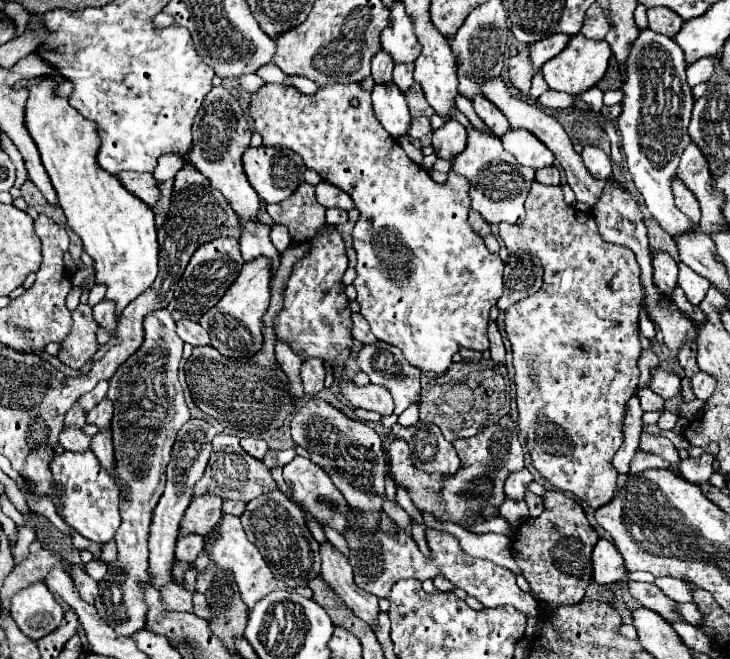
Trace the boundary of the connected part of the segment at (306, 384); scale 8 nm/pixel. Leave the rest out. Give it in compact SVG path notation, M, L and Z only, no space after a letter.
M309 359L301 365L301 381L303 381L303 389L307 395L315 395L323 389L325 371L327 367L321 359Z

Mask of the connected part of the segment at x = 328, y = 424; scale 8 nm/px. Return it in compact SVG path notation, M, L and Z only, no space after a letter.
M315 397L309 399L291 419L291 437L295 441L295 445L303 447L309 451L309 459L323 467L323 471L331 477L333 485L343 493L345 501L351 503L351 507L363 507L363 511L371 511L371 507L379 507L383 505L383 475L385 475L385 463L383 463L383 445L381 445L381 437L367 425L361 421L353 421L349 417L345 417L339 409L331 407L327 401Z

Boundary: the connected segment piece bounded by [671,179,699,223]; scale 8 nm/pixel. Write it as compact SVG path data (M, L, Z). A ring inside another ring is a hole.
M673 179L671 183L673 189L673 197L675 197L675 205L695 223L699 223L699 203L695 199L695 195L691 195L691 191L683 185L681 179Z

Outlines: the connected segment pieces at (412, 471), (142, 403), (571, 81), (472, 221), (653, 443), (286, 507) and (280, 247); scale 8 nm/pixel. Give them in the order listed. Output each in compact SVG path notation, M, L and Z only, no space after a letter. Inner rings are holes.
M509 415L501 417L497 423L487 427L485 431L477 433L469 439L457 439L453 441L453 447L461 459L459 475L451 475L451 479L439 479L439 475L427 475L413 467L407 443L401 439L391 441L389 445L389 463L391 463L391 477L397 485L405 487L413 499L413 505L419 511L429 511L435 517L443 521L453 521L467 525L475 519L479 519L479 507L483 503L491 503L493 507L499 507L505 499L503 493L503 481L511 471L523 469L523 449L517 439L515 423Z
M159 309L145 317L143 327L143 345L115 371L107 391L107 399L113 403L111 433L115 449L115 475L125 487L125 497L119 503L123 521L113 537L117 543L117 559L109 563L109 571L99 581L99 595L95 597L99 617L125 637L133 637L147 621L143 587L151 585L147 549L151 515L165 489L165 469L171 459L175 435L181 425L189 421L189 409L177 379L183 341L175 333L175 321L167 309Z
M577 33L575 37L571 37L569 45L559 55L549 59L541 67L541 73L543 73L549 89L563 91L569 95L581 95L587 89L591 89L605 75L609 59L611 59L611 49L607 47L605 41L589 41L587 37Z
M471 209L468 214L468 222L471 227L473 227L473 231L475 233L479 233L481 237L487 237L489 233L491 233L491 229L489 229L489 223L475 211L475 209Z
M641 433L641 441L639 441L639 449L645 453L655 453L659 457L663 457L665 461L669 461L673 467L679 465L679 455L677 449L671 445L671 441L667 437L661 435L649 435L649 433Z
M269 493L267 497L259 497L247 503L245 513L241 515L241 523L247 539L259 549L273 575L287 587L305 587L307 581L321 573L319 543L309 533L301 509L281 493Z
M273 225L271 227L271 241L277 247L277 251L283 253L289 247L289 241L291 241L287 227L285 225Z

